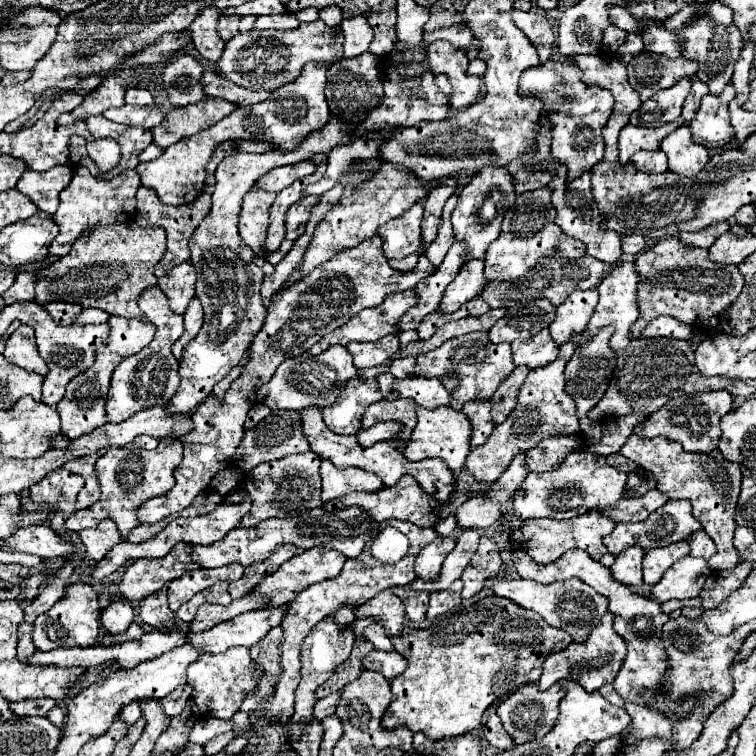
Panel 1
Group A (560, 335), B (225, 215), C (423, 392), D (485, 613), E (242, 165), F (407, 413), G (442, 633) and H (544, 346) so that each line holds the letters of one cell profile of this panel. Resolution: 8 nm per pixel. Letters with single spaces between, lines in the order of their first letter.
A
B E
C
D G
F
H

